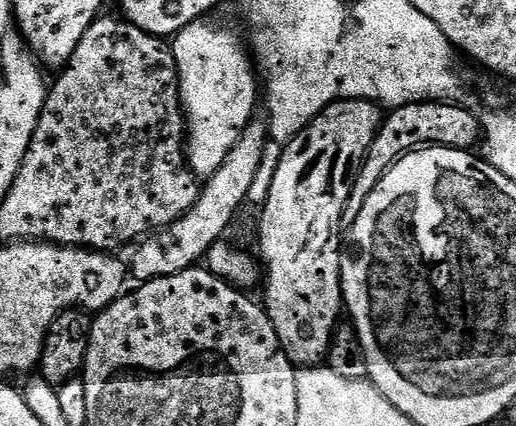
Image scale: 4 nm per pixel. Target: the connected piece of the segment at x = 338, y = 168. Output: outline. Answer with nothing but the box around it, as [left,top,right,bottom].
[259,99,381,366]

